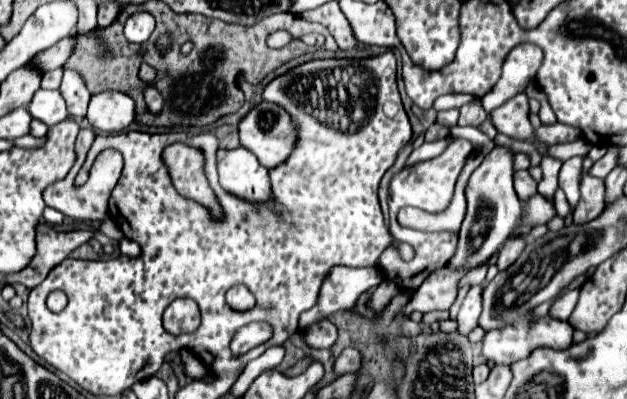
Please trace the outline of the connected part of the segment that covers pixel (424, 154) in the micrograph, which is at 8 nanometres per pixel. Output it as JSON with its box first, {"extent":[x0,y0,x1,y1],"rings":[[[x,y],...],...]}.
{"extent":[405,135,455,168],"rings":[[[450,135],[447,138],[443,138],[443,140],[437,140],[437,142],[425,142],[421,148],[417,148],[417,150],[411,152],[411,156],[409,156],[407,162],[405,162],[405,168],[415,166],[415,164],[425,162],[425,160],[437,158],[441,152],[445,152],[445,148],[447,148],[453,140],[455,140],[455,137]]]}

